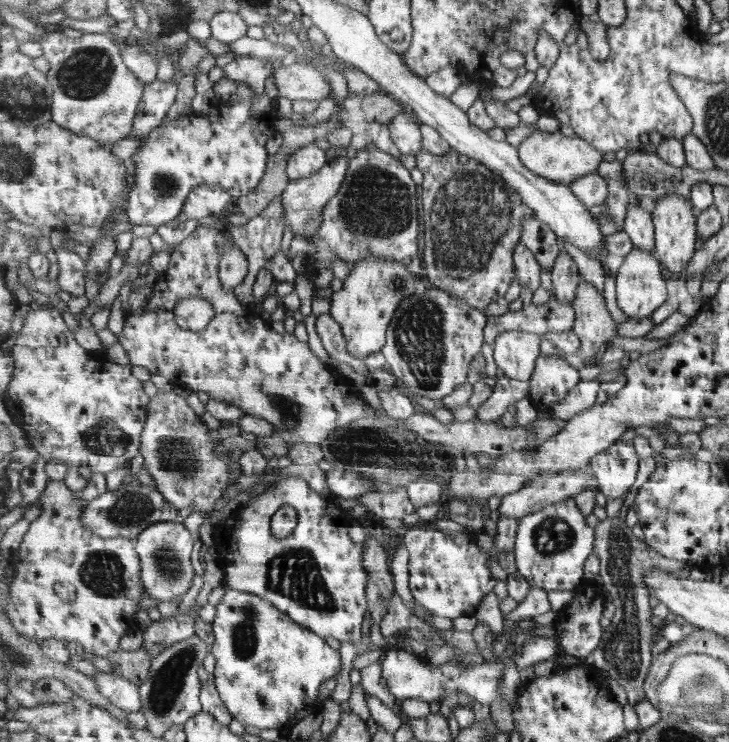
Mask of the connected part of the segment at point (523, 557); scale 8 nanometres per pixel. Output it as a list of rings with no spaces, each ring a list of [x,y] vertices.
[[[576,498],[519,517],[521,524],[514,555],[518,572],[531,587],[574,593],[586,583],[585,564],[593,555],[597,540],[596,523],[587,518],[577,506]]]

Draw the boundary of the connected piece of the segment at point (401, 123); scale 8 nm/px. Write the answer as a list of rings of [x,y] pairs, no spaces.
[[[397,114],[387,126],[389,137],[400,155],[416,157],[424,149],[421,124],[411,122],[405,114]]]

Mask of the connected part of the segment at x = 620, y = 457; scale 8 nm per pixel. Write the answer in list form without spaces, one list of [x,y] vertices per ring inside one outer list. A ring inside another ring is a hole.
[[[617,440],[592,458],[590,466],[599,479],[601,491],[610,500],[619,500],[629,492],[639,476],[639,456],[631,443]]]

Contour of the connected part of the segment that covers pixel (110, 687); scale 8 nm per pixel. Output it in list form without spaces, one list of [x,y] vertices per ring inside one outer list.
[[[97,673],[94,677],[100,694],[108,699],[115,707],[123,711],[142,711],[143,702],[140,696],[140,687],[124,676],[116,673]]]

